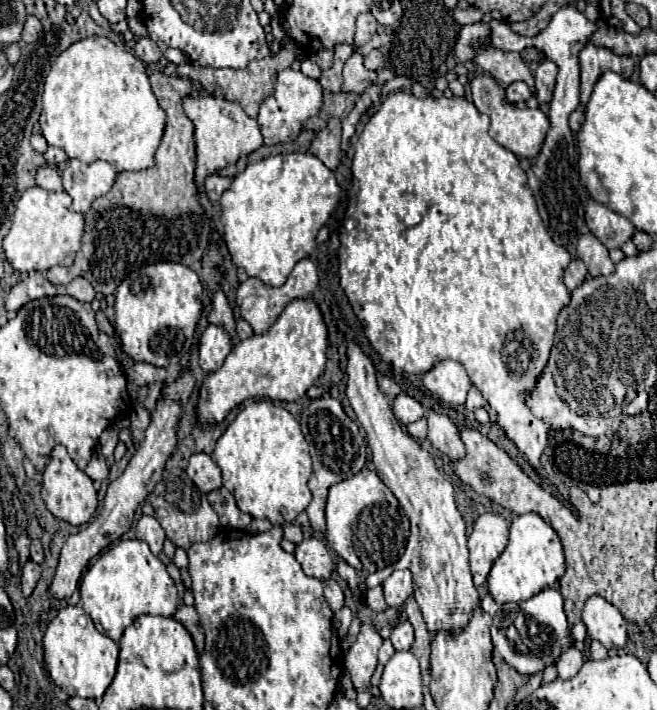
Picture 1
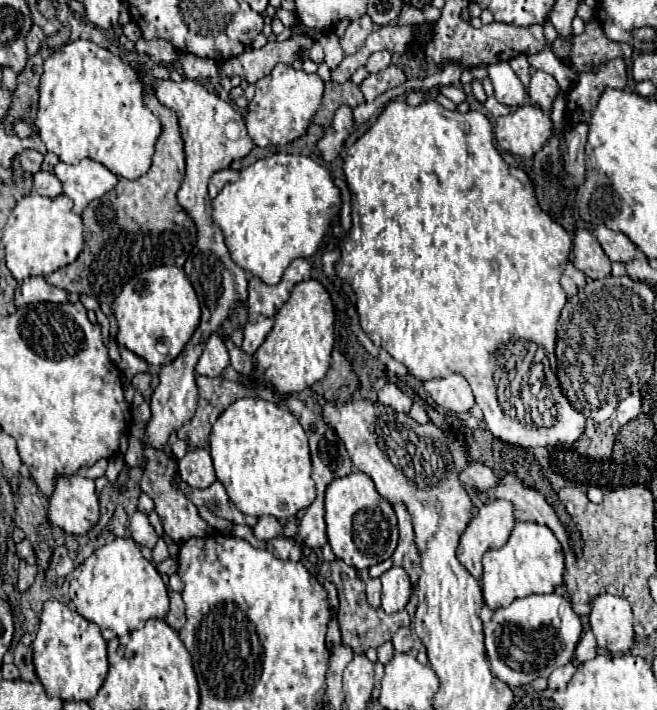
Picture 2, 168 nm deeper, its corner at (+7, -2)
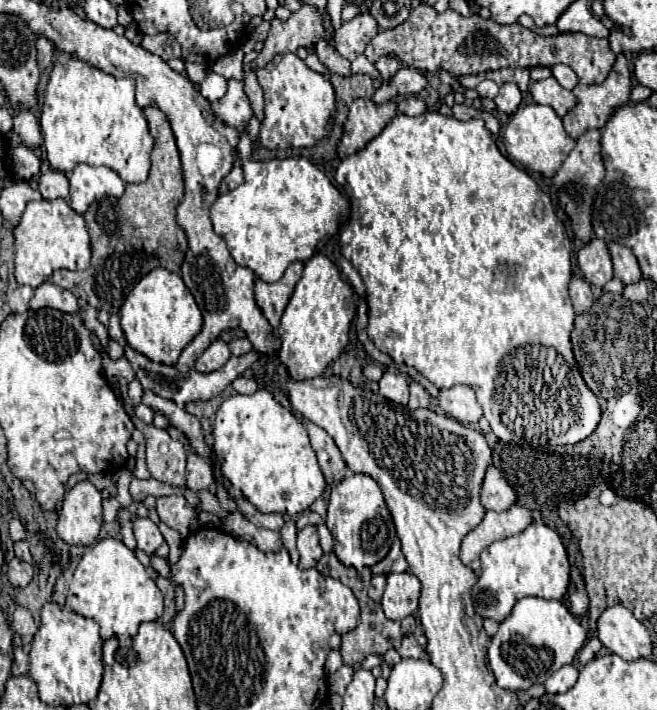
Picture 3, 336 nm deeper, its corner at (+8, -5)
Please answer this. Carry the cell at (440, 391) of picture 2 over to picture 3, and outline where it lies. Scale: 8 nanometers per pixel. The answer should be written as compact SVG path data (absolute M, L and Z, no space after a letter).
M453 386L447 390L441 390L439 406L453 418L457 418L461 424L477 424L483 416L481 406L477 404L475 392L469 386Z

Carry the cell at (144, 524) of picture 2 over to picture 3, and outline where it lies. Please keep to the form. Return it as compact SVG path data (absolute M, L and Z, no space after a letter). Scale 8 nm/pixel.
M137 518L133 530L135 530L135 538L137 538L137 548L147 552L149 556L155 554L155 550L165 542L157 524L149 518Z

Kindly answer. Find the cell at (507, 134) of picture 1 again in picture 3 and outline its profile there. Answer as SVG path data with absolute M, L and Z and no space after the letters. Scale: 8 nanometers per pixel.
M529 104L525 108L519 108L511 122L505 126L503 130L503 144L507 154L523 164L525 168L539 172L543 176L555 176L557 168L563 164L565 156L569 156L569 152L573 150L575 140L565 132L561 118L555 114L555 110L551 106L543 106L543 104Z

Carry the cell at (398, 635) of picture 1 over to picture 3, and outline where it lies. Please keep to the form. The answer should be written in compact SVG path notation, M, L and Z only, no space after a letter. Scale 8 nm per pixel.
M409 634L409 636L403 638L399 654L401 654L401 658L425 658L425 650L417 644L417 640L415 640L413 634Z

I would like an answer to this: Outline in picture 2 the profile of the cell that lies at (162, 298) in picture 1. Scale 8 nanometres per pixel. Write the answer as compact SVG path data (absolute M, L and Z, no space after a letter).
M166 265L148 269L140 275L132 277L122 287L120 295L114 299L112 311L116 317L116 325L118 325L118 333L116 333L118 345L130 349L132 353L142 357L152 367L160 367L160 365L174 361L180 355L180 351L184 349L184 345L188 343L188 339L192 337L192 333L200 321L200 303L198 303L196 291L194 291L192 283L188 281L186 273L180 267L166 267Z

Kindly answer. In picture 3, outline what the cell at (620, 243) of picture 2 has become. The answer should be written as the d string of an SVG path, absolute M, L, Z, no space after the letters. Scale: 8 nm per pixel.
M609 244L609 252L613 258L613 268L615 268L615 276L627 286L627 284L635 284L641 280L641 268L637 264L637 258L633 256L633 252L621 244Z

